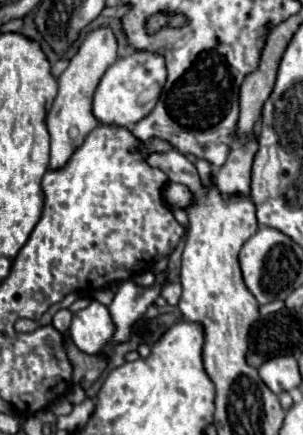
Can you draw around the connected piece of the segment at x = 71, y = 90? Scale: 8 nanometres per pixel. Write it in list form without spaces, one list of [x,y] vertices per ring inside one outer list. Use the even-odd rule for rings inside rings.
[[[100,28],[90,32],[80,48],[78,54],[70,60],[64,74],[58,78],[58,96],[54,98],[54,104],[46,116],[46,126],[50,132],[50,168],[60,170],[68,160],[72,158],[72,152],[80,148],[80,144],[86,140],[88,132],[92,132],[98,122],[92,116],[92,94],[108,70],[110,64],[116,62],[116,38],[112,30]]]

